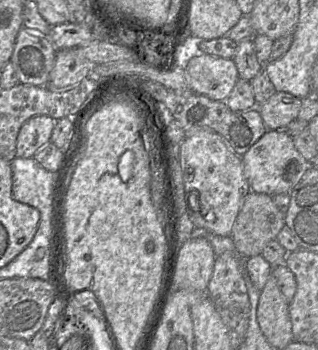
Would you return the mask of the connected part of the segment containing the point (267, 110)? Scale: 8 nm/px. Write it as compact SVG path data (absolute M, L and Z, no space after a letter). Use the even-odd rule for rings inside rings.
M276 92L265 103L256 106L268 130L278 130L297 119L302 99L288 92Z

